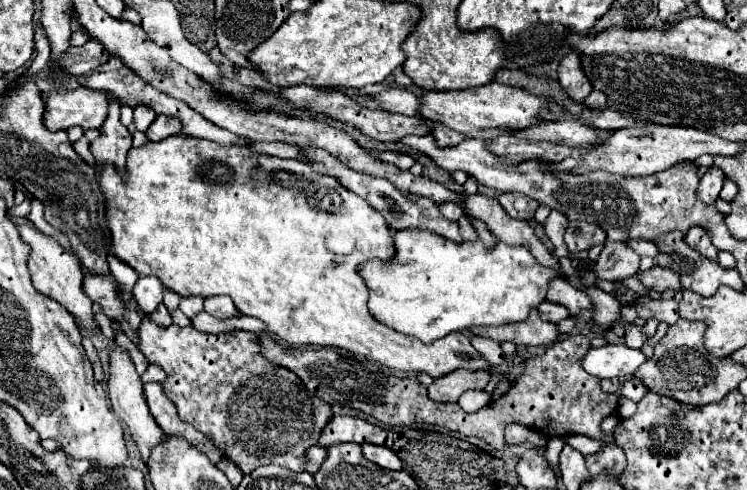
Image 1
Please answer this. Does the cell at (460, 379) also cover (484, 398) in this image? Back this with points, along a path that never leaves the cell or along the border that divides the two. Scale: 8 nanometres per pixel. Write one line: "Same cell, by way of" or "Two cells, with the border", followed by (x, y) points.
Two cells, with the border (458, 402), (460, 395), (463, 395), (464, 391), (469, 391), (472, 389), (485, 390)

